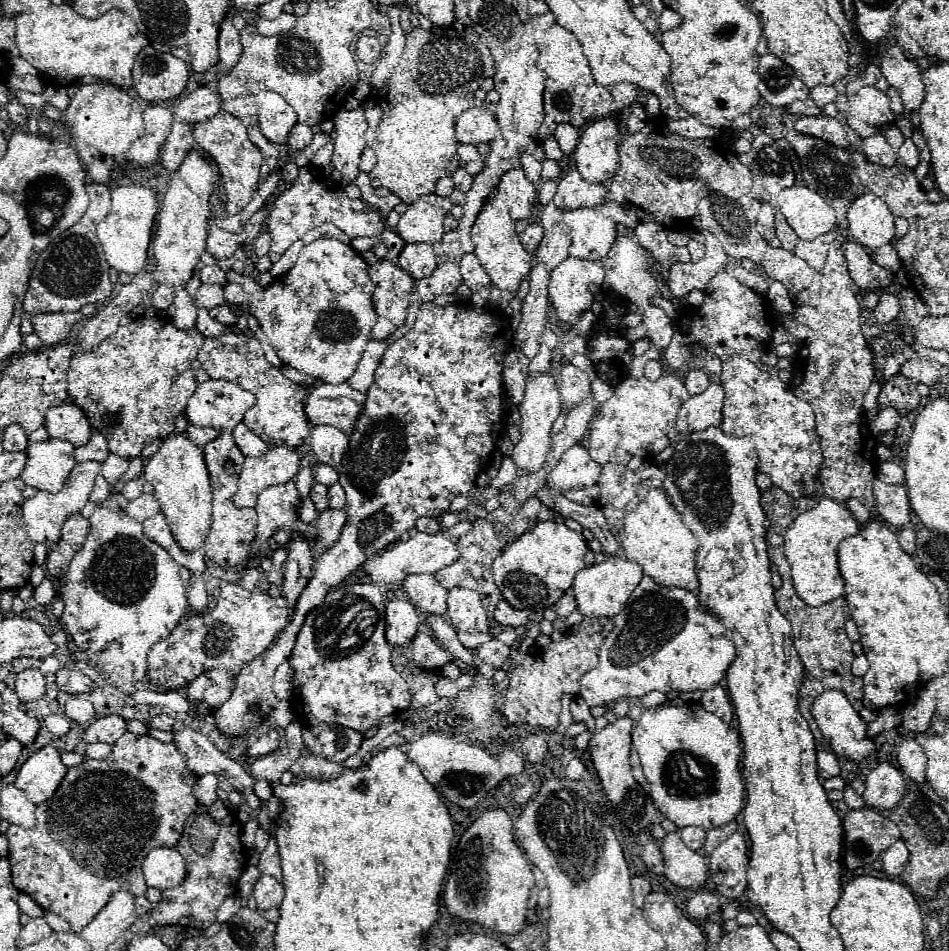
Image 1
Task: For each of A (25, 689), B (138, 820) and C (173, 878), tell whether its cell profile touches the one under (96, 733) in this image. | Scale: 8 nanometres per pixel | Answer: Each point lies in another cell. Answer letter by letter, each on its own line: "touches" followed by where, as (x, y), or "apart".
A: apart
B: touches (119, 737)
C: apart

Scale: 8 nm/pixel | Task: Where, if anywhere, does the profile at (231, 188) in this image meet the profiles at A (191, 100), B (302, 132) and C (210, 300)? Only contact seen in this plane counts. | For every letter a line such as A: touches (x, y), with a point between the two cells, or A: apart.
A: touches (208, 118)
B: apart
C: apart

